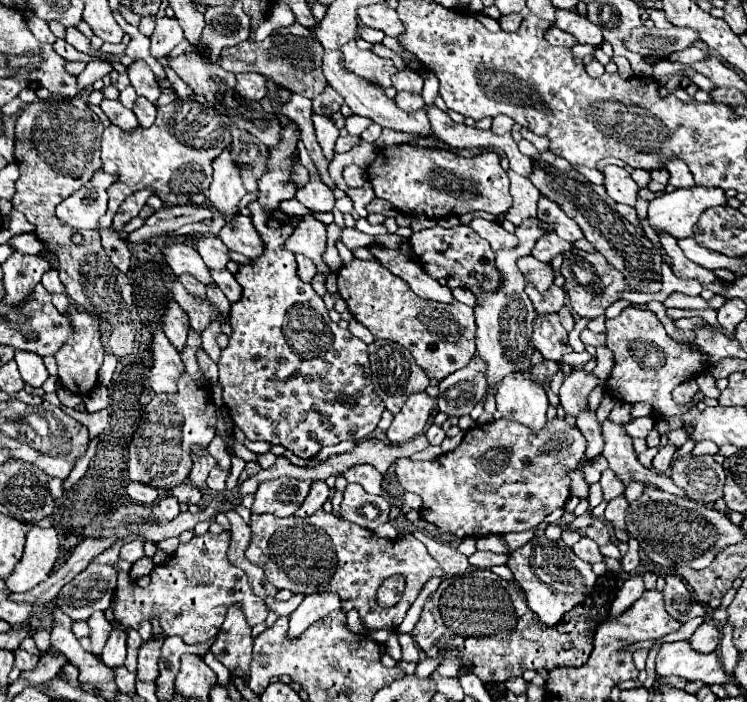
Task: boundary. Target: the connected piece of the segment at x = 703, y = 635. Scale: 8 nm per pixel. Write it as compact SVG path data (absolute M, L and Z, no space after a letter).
M703 623L697 627L697 631L689 639L691 649L699 653L713 653L719 645L719 629L711 623Z

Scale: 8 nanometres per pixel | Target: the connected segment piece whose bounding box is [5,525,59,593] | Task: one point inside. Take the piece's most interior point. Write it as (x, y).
(41, 553)

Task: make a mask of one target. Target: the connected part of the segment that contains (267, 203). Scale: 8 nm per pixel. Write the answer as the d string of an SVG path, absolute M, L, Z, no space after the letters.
M295 125L283 127L283 131L281 131L281 143L269 151L269 153L271 153L269 171L261 177L261 183L259 183L259 199L253 201L253 203L249 203L251 219L253 219L253 223L255 223L255 227L257 227L261 239L265 241L265 251L263 251L263 255L261 255L259 259L255 259L251 265L241 265L239 271L237 271L237 275L235 275L235 279L237 279L239 285L243 287L243 297L241 297L237 303L231 305L229 323L231 323L233 333L231 333L231 337L229 337L229 345L227 345L225 349L221 349L221 357L219 357L219 363L217 363L217 365L219 365L219 385L221 385L221 389L223 389L223 403L225 403L225 407L229 409L229 415L231 415L233 425L237 425L237 427L245 433L245 437L247 437L249 441L269 441L269 443L273 443L273 445L283 445L283 447L287 447L289 451L293 451L295 455L309 459L309 457L317 455L317 453L321 451L321 447L325 447L325 445L335 445L335 443L341 443L341 441L345 441L345 439L353 439L353 441L365 439L365 437L377 427L377 423L379 423L379 419L381 419L381 413L383 413L385 405L381 403L381 397L373 391L373 385L371 385L371 379L369 379L367 343L363 343L361 339L353 337L347 329L341 329L337 323L333 323L333 321L329 319L329 313L327 313L327 309L325 309L323 299L311 289L311 285L301 283L301 279L297 277L295 255L283 247L285 239L293 233L293 227L291 227L291 225L285 225L285 227L279 227L279 229L269 229L269 227L265 225L265 221L269 219L269 211L271 211L271 209L277 209L279 203L281 203L283 199L295 197L295 191L297 191L297 189L295 189L295 185L289 183L289 173L291 173L291 163L295 161L295 153L297 153L297 147L295 147L297 139L299 139L299 131L297 131Z

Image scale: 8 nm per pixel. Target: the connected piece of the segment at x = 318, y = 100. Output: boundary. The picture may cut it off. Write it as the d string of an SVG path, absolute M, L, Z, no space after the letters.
M325 87L325 91L321 95L317 95L313 99L313 111L317 115L325 115L325 117L331 117L335 111L339 111L339 107L345 103L345 99L333 89L333 87Z

